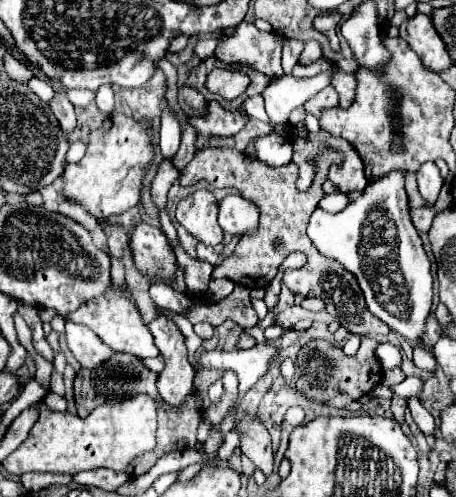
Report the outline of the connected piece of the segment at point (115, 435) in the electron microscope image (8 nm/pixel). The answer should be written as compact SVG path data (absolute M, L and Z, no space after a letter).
M137 395L123 403L105 403L95 407L95 411L85 419L71 413L51 411L45 403L41 403L39 419L29 431L29 437L1 465L9 475L23 475L29 471L55 471L75 475L99 467L125 471L131 459L155 447L155 429L155 401L149 395Z

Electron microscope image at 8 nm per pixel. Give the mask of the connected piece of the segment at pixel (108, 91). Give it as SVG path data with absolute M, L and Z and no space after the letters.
M101 87L97 91L97 101L95 103L103 113L109 113L113 109L113 87Z

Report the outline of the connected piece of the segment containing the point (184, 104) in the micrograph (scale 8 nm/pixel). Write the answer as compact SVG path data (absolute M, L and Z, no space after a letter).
M183 87L179 91L179 105L187 115L205 115L207 113L207 103L205 103L203 95L189 87Z

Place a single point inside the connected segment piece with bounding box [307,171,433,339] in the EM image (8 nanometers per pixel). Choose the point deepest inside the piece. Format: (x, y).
(374, 238)

